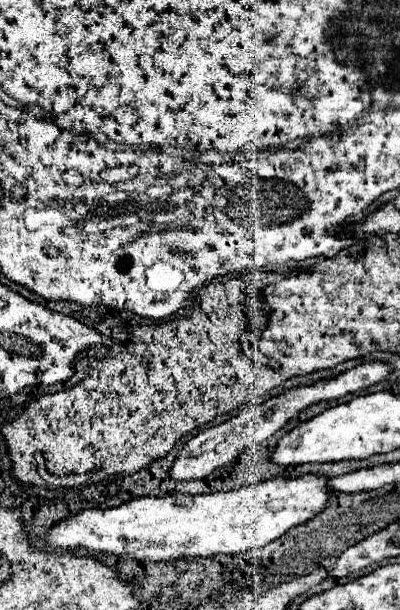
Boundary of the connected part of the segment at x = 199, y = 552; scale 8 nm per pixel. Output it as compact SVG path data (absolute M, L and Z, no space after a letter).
M306 474L300 478L270 478L230 492L134 498L116 508L92 508L68 516L48 530L46 540L50 548L86 548L136 562L238 554L262 548L280 538L286 530L318 514L330 492L326 482L322 476Z

